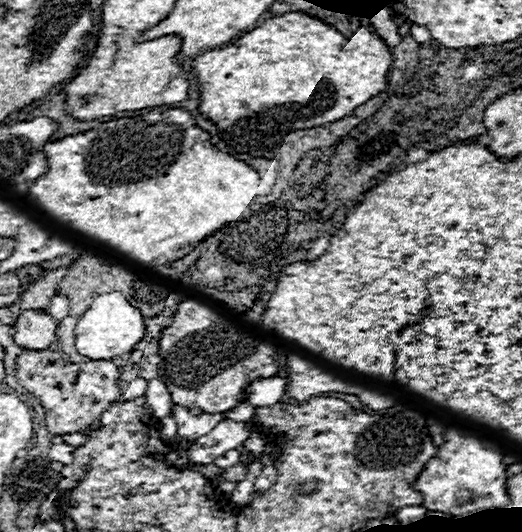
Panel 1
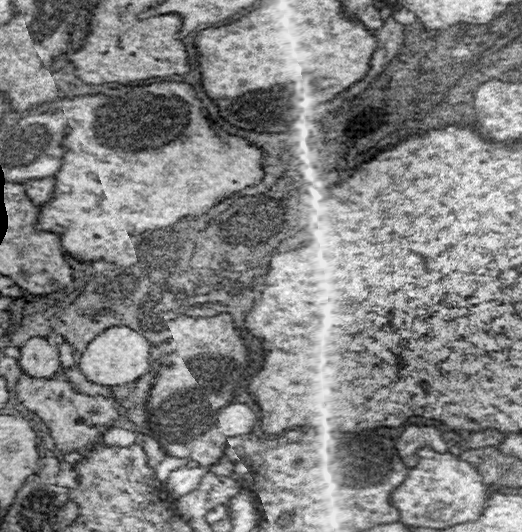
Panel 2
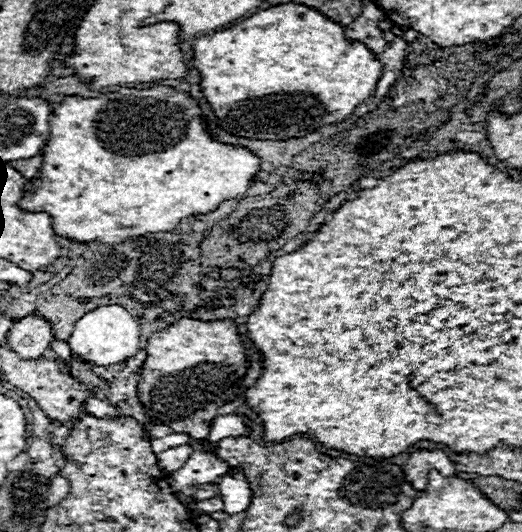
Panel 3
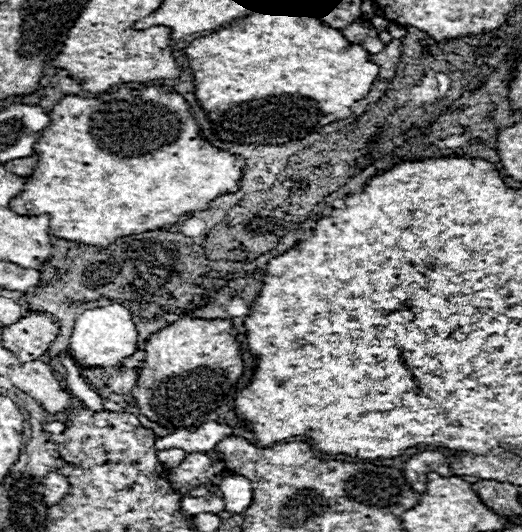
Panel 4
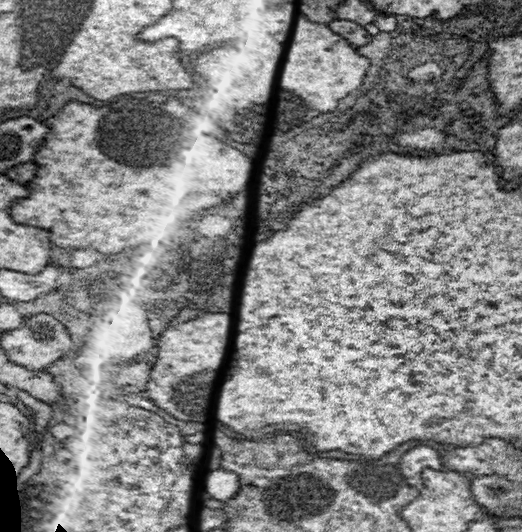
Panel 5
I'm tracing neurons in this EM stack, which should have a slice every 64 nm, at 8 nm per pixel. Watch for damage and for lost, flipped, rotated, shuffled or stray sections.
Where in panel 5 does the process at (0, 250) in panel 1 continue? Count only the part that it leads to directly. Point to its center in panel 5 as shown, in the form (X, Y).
(21, 287)

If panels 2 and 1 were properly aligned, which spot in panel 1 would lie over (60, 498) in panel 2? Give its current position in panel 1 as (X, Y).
(51, 474)

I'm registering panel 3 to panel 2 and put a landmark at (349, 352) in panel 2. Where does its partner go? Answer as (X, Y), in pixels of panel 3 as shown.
(358, 373)

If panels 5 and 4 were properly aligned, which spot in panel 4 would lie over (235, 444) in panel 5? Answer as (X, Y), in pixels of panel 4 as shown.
(250, 453)

